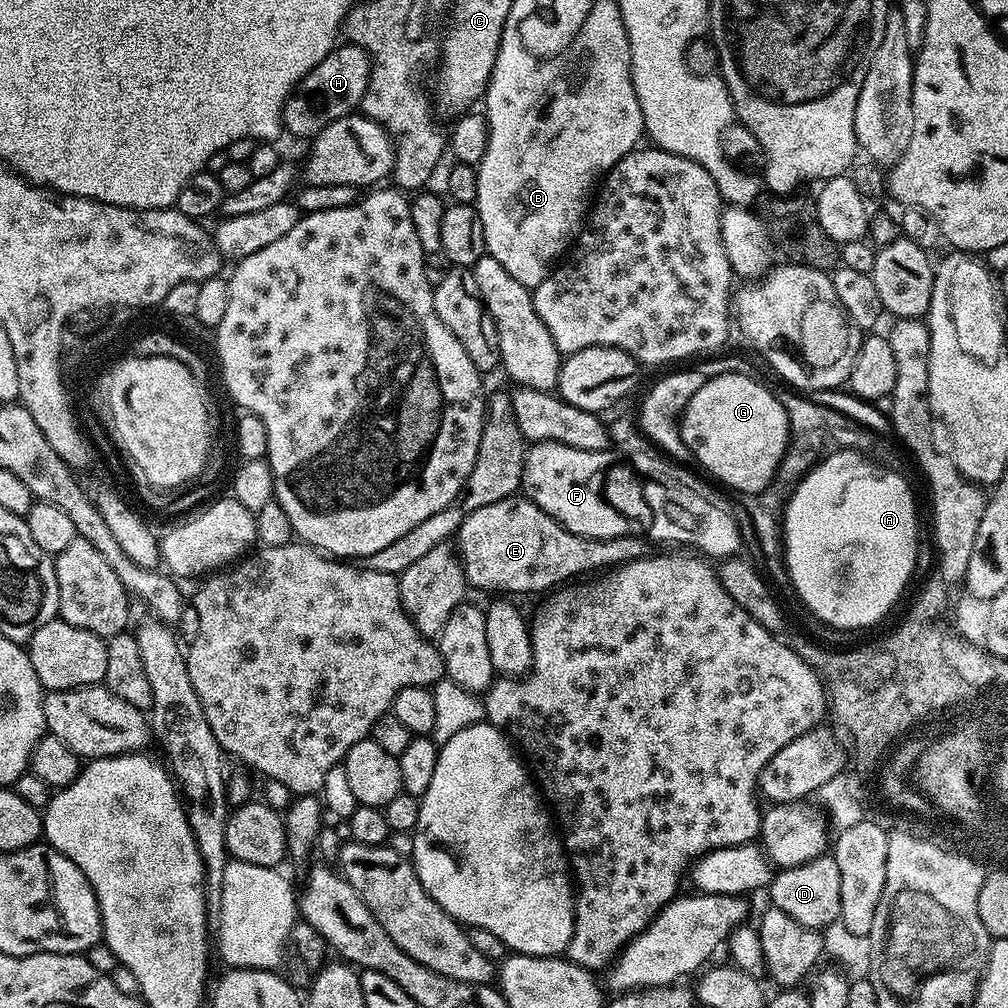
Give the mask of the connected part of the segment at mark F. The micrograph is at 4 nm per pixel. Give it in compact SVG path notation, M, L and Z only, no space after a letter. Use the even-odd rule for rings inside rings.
M549 440L533 443L524 453L523 495L575 535L590 534L604 540L613 530L635 533L635 500L640 499L646 507L652 508L649 541L656 542L666 533L688 536L688 546L700 547L699 551L708 558L727 558L741 551L740 528L726 509L716 508L715 502L707 500L696 488L661 478L641 479L628 466L616 469L616 458L617 453L612 450L578 450Z

